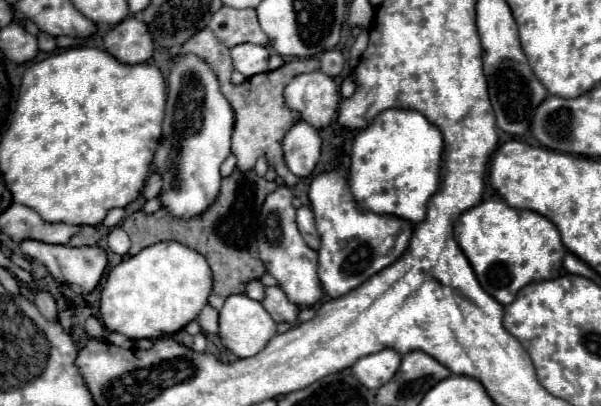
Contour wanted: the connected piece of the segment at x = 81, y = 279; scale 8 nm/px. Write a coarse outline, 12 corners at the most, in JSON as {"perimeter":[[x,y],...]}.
{"perimeter":[[23,241],[27,257],[85,295],[97,287],[107,255],[95,247]]}

